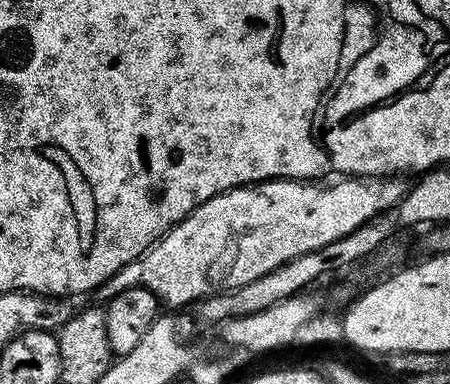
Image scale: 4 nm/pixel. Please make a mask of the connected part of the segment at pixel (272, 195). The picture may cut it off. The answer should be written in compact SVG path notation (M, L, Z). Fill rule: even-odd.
M344 176L339 180L325 182L274 178L270 182L257 182L251 186L234 186L190 211L177 226L167 230L141 258L126 264L117 274L110 276L110 280L101 284L94 291L95 297L100 297L99 301L107 304L122 292L143 288L154 295L157 303L191 307L208 295L238 290L240 286L250 284L268 272L274 272L284 262L324 248L354 232L356 228L361 228L372 217L394 208L405 196L406 186L400 182L403 181L396 176Z

